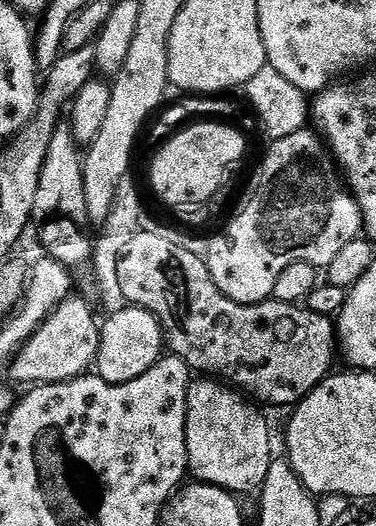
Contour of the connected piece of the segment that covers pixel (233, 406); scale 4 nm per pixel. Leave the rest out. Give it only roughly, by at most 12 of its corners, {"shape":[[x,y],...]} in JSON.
{"shape":[[189,385],[191,477],[257,491],[274,460],[265,418],[239,391]]}

